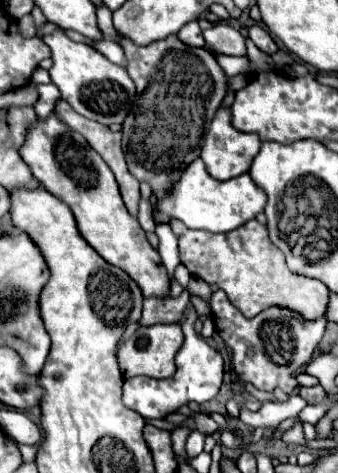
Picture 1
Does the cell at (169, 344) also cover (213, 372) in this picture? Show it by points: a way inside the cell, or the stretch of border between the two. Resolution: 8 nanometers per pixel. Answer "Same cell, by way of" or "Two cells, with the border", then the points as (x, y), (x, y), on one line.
Two cells, with the border (124, 379), (140, 375), (156, 379), (167, 379), (175, 375), (175, 356), (184, 344), (184, 334), (181, 325)

